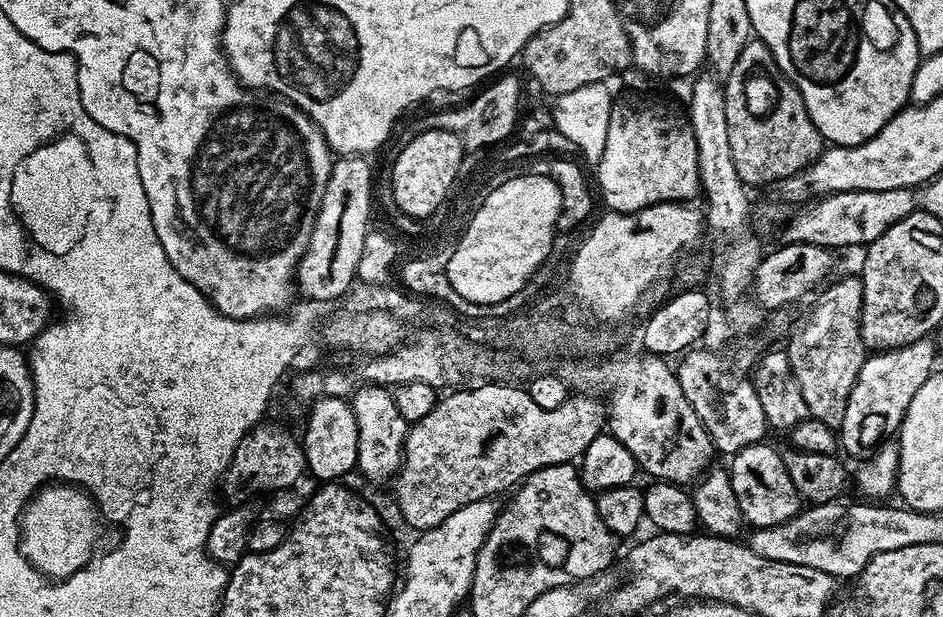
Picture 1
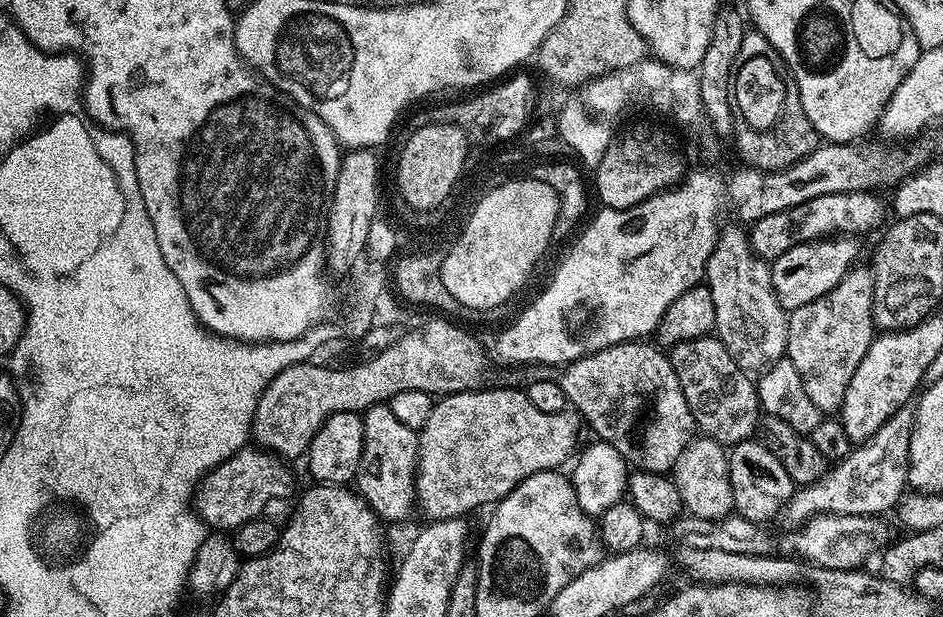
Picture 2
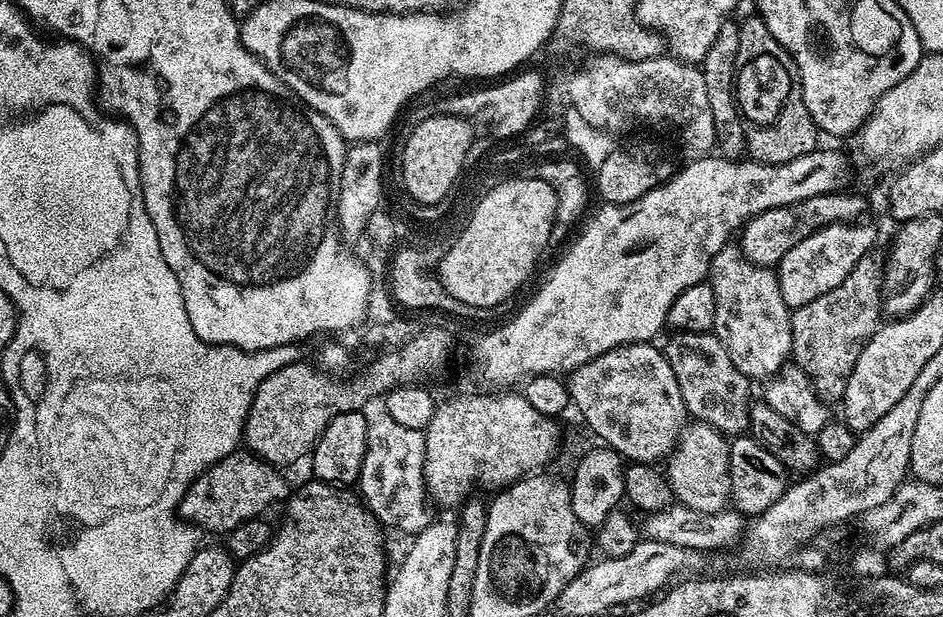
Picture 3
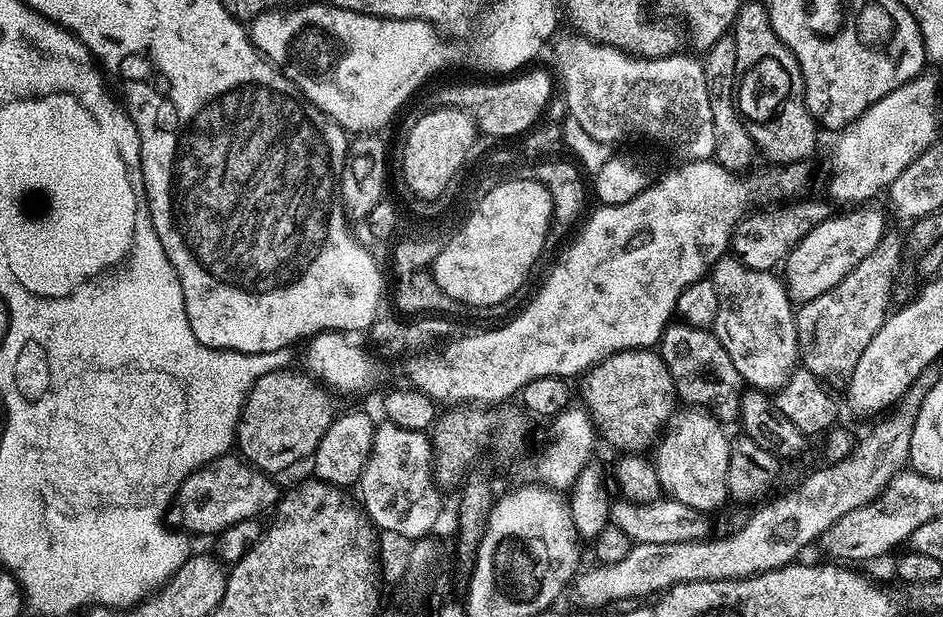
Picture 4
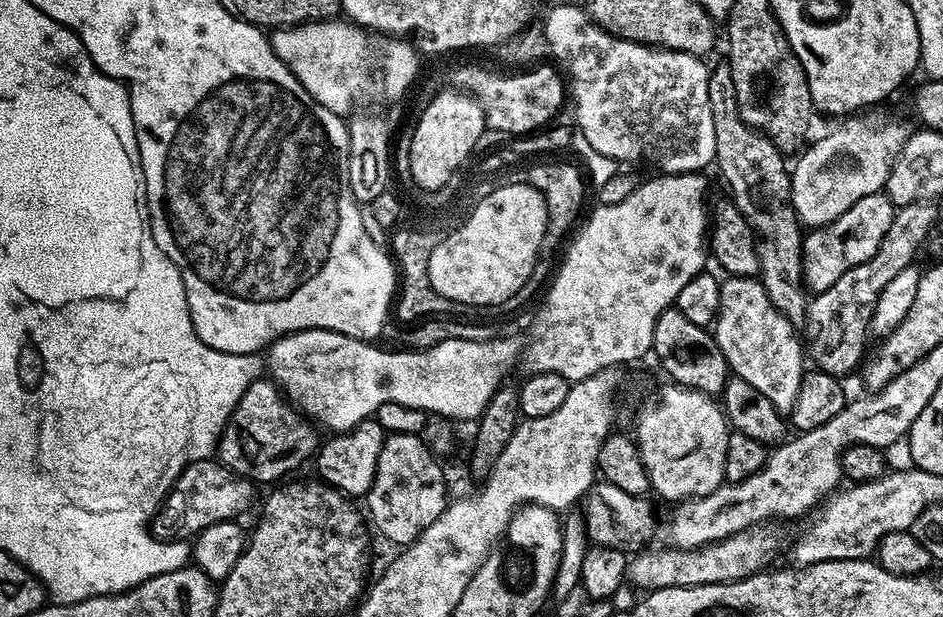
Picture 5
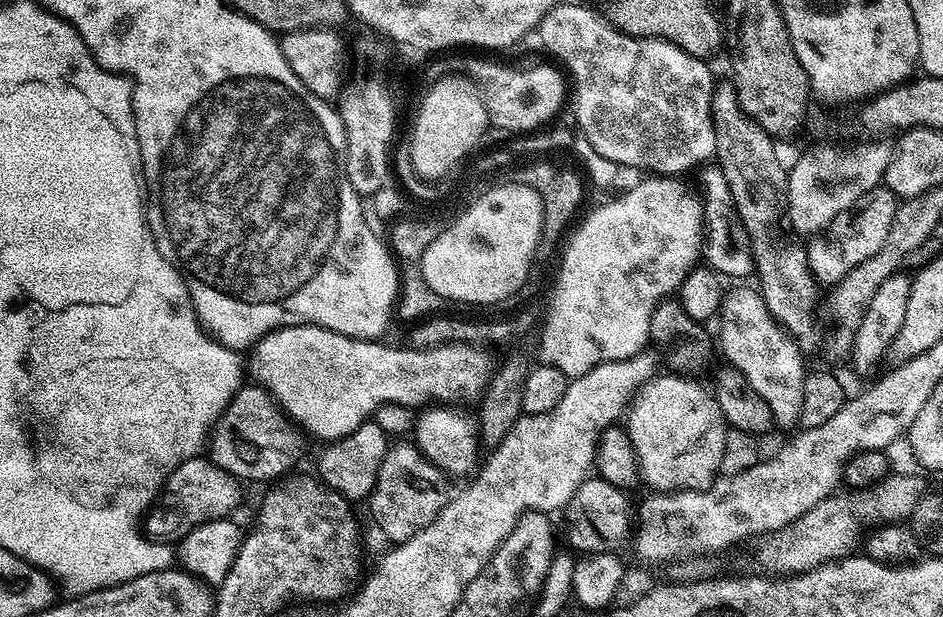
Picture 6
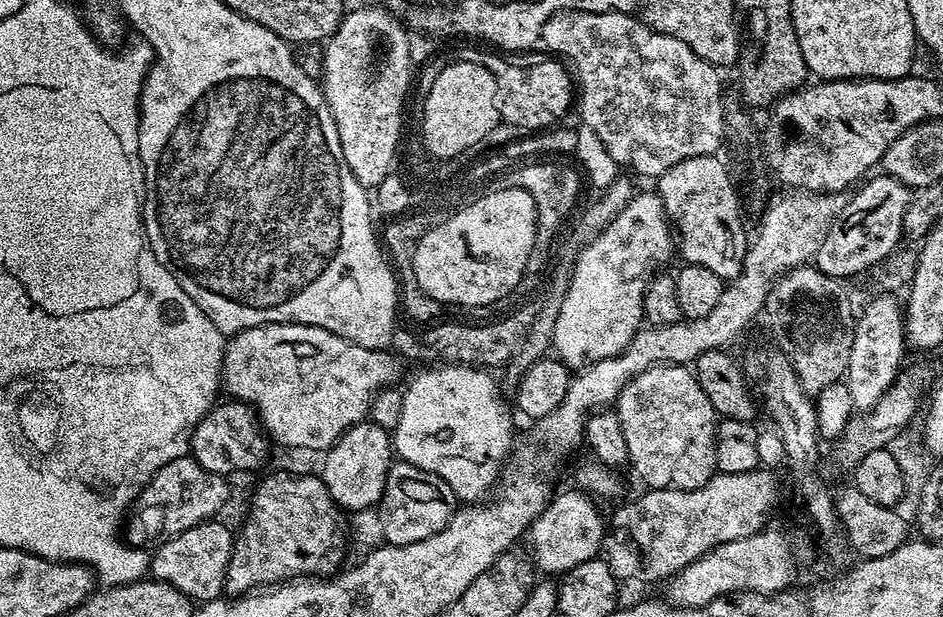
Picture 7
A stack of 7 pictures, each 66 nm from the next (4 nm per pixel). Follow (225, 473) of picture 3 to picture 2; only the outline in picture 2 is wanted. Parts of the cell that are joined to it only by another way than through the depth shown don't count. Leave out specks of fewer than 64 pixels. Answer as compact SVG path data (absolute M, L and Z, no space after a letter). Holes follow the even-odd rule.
M245 446L226 462L207 472L194 497L194 508L201 520L255 520L271 500L284 500L292 492L292 472L280 456L260 446Z

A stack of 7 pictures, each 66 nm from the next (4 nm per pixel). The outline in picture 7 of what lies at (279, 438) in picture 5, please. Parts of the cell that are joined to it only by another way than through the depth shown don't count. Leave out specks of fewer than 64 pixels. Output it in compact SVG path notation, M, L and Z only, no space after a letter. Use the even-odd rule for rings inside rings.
M243 402L228 403L232 404L217 403L212 411L203 416L192 429L190 441L190 455L198 462L198 466L223 477L227 477L228 472L235 468L240 472L252 472L255 468L262 467L268 456L268 444L270 445L256 409Z

